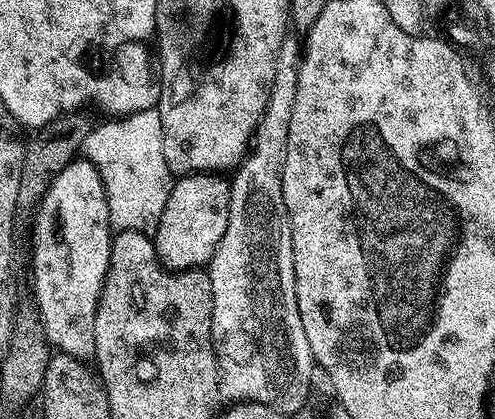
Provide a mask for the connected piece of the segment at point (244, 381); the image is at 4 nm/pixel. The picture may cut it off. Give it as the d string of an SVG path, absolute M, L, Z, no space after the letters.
M288 34L281 42L281 54L277 54L277 66L273 70L273 86L269 90L269 102L265 106L265 114L261 114L261 122L257 130L251 136L251 143L246 156L239 161L234 169L231 181L231 201L229 202L229 226L225 226L225 234L217 246L209 265L211 289L213 290L213 310L211 311L211 341L215 347L215 356L219 359L219 395L227 402L246 402L250 396L261 396L261 388L265 386L265 366L267 362L273 362L273 352L277 358L281 354L289 354L287 358L309 358L309 338L305 338L305 326L301 326L301 314L297 310L297 294L295 293L295 275L293 274L293 242L291 241L291 227L283 201L281 190L281 174L285 162L285 150L289 142L289 121L293 119L293 102L297 102L297 74L299 73L299 61L301 59L301 40L295 34Z

